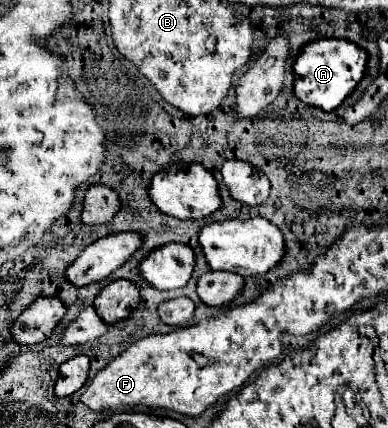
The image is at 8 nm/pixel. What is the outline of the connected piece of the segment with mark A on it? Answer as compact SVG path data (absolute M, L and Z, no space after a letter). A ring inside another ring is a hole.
M335 38L315 40L315 44L307 44L299 52L293 64L295 74L293 94L307 106L323 108L325 112L337 110L341 102L353 92L353 88L365 76L365 64L367 64L365 50L351 44L349 40L335 40Z

